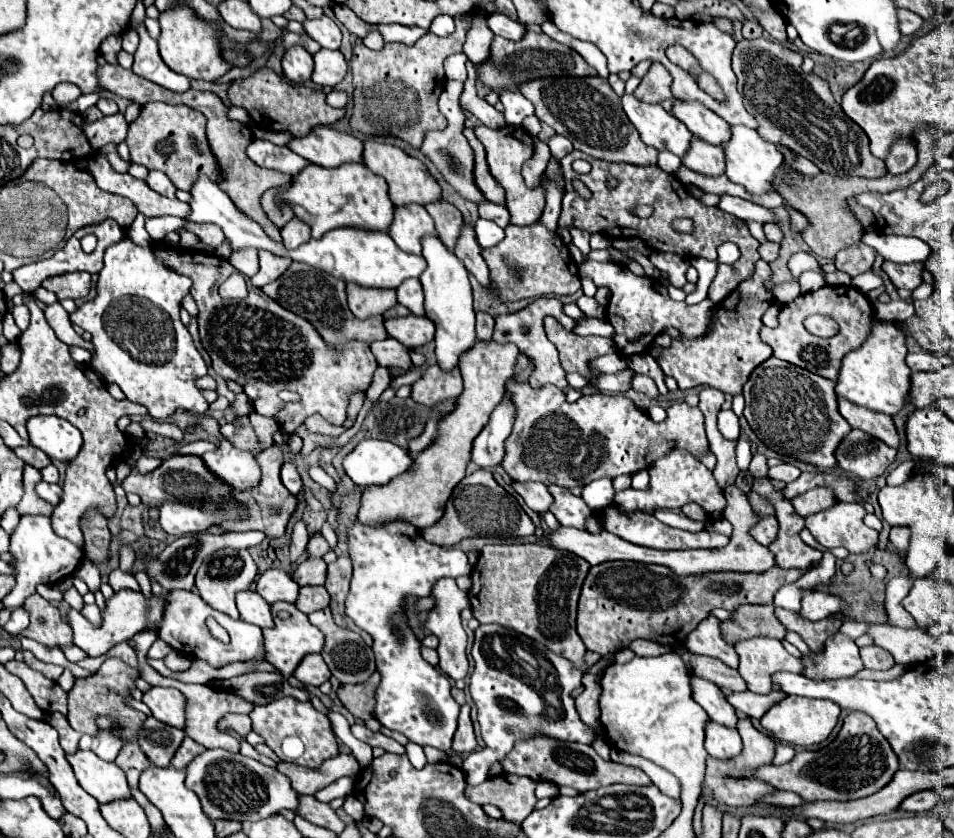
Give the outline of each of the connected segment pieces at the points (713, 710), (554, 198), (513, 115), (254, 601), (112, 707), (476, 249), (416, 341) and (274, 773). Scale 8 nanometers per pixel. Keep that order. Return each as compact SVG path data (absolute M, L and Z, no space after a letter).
M693 677L693 697L695 701L709 713L709 717L719 723L719 725L725 725L729 729L737 729L737 713L735 713L735 707L727 701L727 697L723 695L723 691L713 685L711 681L705 681L705 679L699 679L699 677Z
M546 172L542 175L542 184L546 191L546 204L541 215L541 225L545 225L549 231L557 231L557 221L561 213L561 191Z
M501 91L499 93L501 103L505 107L503 115L507 125L521 125L525 117L533 115L533 105L529 99L525 99L519 91Z
M257 591L237 593L237 607L239 607L239 613L241 613L243 621L253 623L261 629L275 627L271 605Z
M107 659L95 675L75 679L73 689L69 691L69 713L67 713L67 719L69 719L71 727L79 733L97 735L99 733L97 717L105 715L105 717L113 717L113 721L117 723L113 727L115 735L119 735L125 743L135 741L139 729L143 727L143 723L147 719L145 713L141 713L141 711L133 709L131 705L127 705L127 699L131 697L131 691L135 689L135 681L139 677L141 677L139 671L129 667L127 663L123 663L121 659Z
M467 225L463 227L463 233L461 233L461 237L459 237L455 255L463 261L463 265L477 277L477 281L479 281L485 289L491 287L489 267L487 267L485 259L481 257L481 247L479 247L479 243L475 241L475 235L473 235L471 227L467 227Z
M407 315L407 317L389 319L389 321L385 321L385 329L387 329L389 337L401 341L409 349L427 345L435 339L435 325L427 317Z
M207 749L191 761L185 769L185 785L197 793L203 811L211 819L237 819L237 821L259 821L271 817L283 809L297 809L297 793L291 783L277 769L267 767L241 753L229 753L223 749Z

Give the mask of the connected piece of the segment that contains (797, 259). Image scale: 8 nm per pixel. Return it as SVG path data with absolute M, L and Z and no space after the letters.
M806 252L793 254L791 261L789 261L789 269L791 269L791 273L795 277L799 277L799 275L808 270L816 270L817 273L821 273L825 277L825 271L822 271L819 262Z

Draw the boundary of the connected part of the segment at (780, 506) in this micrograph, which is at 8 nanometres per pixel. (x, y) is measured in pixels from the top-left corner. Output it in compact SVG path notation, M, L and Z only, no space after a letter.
M755 479L753 491L759 493L763 499L769 499L771 505L775 507L779 533L777 533L777 539L769 545L769 549L773 551L777 565L783 569L789 569L789 567L807 569L813 563L819 563L823 553L801 541L799 533L805 525L803 525L803 519L795 515L791 501L785 499L781 491L775 491L769 479Z

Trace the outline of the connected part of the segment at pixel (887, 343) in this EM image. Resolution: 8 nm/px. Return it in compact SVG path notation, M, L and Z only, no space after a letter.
M875 321L871 337L855 351L843 357L843 365L837 381L837 395L871 411L885 415L897 415L907 405L911 389L911 369L905 363L907 347L905 335L887 321Z

